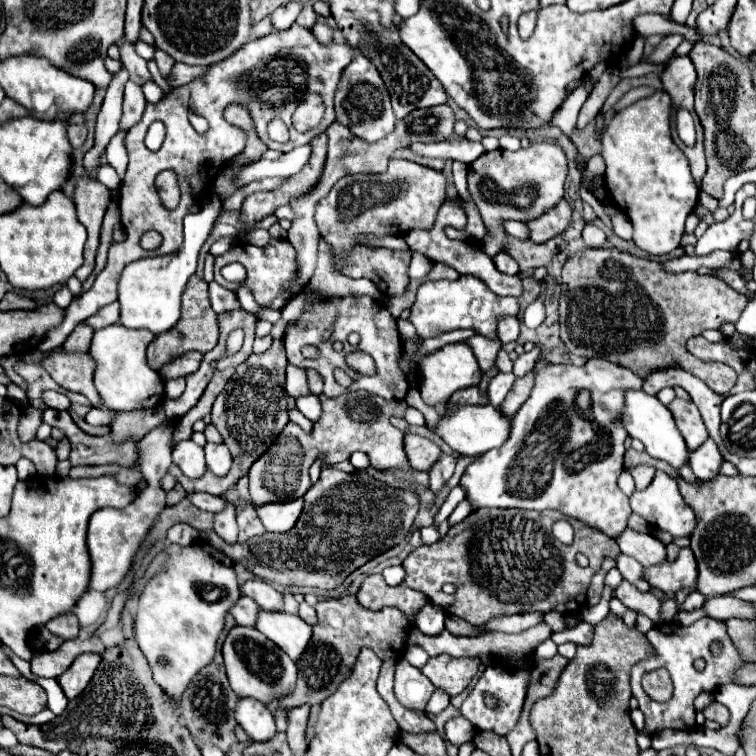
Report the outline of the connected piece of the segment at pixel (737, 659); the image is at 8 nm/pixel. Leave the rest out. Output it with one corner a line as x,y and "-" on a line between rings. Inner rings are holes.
700,618
690,626
682,626
678,622
664,622
664,624
656,624
648,634
646,634
648,642
656,648
656,656
638,662
632,668
632,694
638,698
640,702
640,710
644,712
644,734
652,736
656,732
662,732
666,728
674,728
674,730
692,730
696,728
696,710
694,710
694,698
700,692
716,692
716,688
730,684
736,680
736,670
742,668
746,662
742,658
742,654
738,652
738,648
734,646
734,642
730,640
728,632
726,632
726,622
724,620
716,620
716,618
-
712,640
720,640
724,644
724,650
720,656
712,656
710,654
710,642
-
696,658
704,658
706,660
706,668
702,672
694,670
692,662
-
664,666
672,680
674,680
674,696
664,702
658,704
654,702
644,690
642,690
642,676
646,672
652,672
654,668

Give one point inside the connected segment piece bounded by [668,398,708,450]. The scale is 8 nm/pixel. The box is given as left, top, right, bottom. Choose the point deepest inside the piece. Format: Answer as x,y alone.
687,417

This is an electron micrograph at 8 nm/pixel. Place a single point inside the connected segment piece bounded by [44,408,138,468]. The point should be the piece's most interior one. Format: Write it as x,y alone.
86,449

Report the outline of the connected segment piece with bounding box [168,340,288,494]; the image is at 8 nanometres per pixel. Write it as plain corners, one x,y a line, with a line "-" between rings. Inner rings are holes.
274,340
270,350
264,354
252,354
244,364
236,368
234,378
228,380
224,392
216,398
212,406
212,424
218,428
218,432
224,438
224,444
230,448
234,466
230,474
224,478
207,471
204,478
188,479
175,464
169,468
172,474
187,493
192,491
212,492
212,494
224,494
226,488
244,476
244,468
252,466
258,456
262,456
268,446
276,442
276,436
282,432
282,428
288,424
288,394
284,390
286,382
286,352
284,342
-
244,466
244,468
242,468

